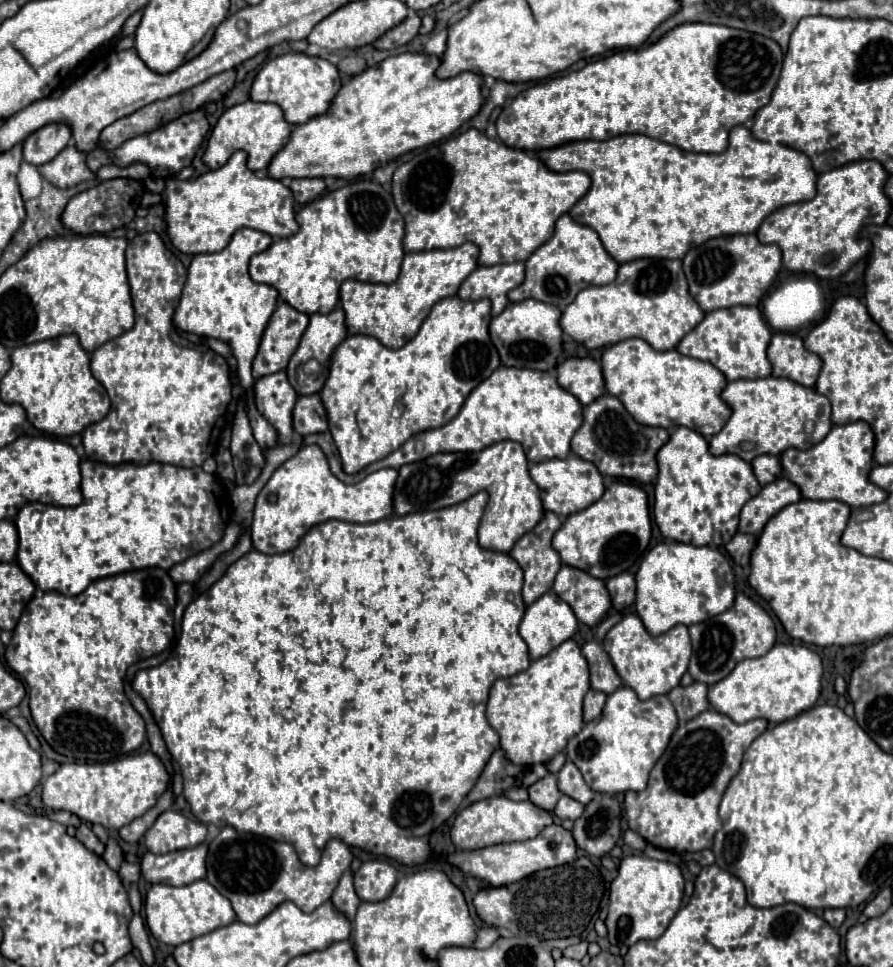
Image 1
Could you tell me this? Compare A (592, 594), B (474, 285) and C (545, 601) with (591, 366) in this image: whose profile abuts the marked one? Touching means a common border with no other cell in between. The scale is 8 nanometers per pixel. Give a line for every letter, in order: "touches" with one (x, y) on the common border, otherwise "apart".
A: apart
B: apart
C: apart

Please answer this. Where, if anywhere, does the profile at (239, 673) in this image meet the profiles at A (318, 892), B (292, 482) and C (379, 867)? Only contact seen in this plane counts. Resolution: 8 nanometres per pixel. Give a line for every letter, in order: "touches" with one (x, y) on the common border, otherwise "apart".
A: touches (287, 842)
B: touches (318, 524)
C: touches (383, 858)

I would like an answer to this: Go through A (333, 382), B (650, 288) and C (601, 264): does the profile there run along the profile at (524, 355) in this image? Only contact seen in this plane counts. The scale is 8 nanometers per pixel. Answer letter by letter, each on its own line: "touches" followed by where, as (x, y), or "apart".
A: touches (492, 342)
B: touches (560, 326)
C: touches (537, 300)

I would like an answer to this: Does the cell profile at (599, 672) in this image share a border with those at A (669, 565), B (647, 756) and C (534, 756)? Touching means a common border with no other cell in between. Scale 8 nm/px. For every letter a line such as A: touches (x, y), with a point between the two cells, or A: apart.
A: apart
B: touches (615, 690)
C: touches (587, 666)

